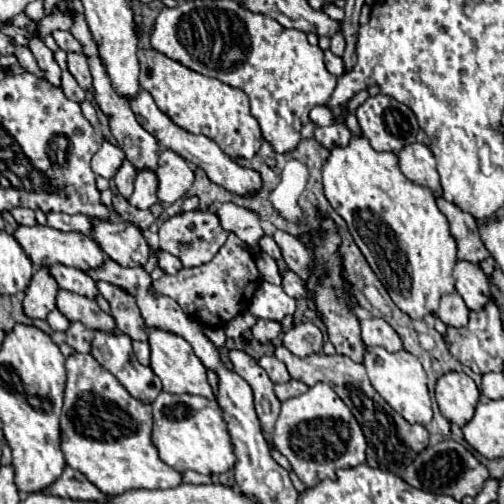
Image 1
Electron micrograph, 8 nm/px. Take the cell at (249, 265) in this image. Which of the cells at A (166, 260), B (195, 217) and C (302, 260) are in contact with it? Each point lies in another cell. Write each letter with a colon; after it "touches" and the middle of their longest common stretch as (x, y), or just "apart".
A: touches (173, 274)
B: touches (211, 258)
C: apart

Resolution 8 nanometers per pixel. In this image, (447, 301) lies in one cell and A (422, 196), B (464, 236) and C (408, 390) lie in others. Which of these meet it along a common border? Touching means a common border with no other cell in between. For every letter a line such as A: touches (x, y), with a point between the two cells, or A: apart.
A: touches (440, 299)
B: apart
C: apart

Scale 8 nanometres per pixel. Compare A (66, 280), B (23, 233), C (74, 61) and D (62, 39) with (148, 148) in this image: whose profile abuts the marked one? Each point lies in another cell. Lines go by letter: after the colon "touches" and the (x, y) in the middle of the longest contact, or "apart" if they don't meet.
A: apart
B: apart
C: touches (89, 70)
D: touches (77, 40)

